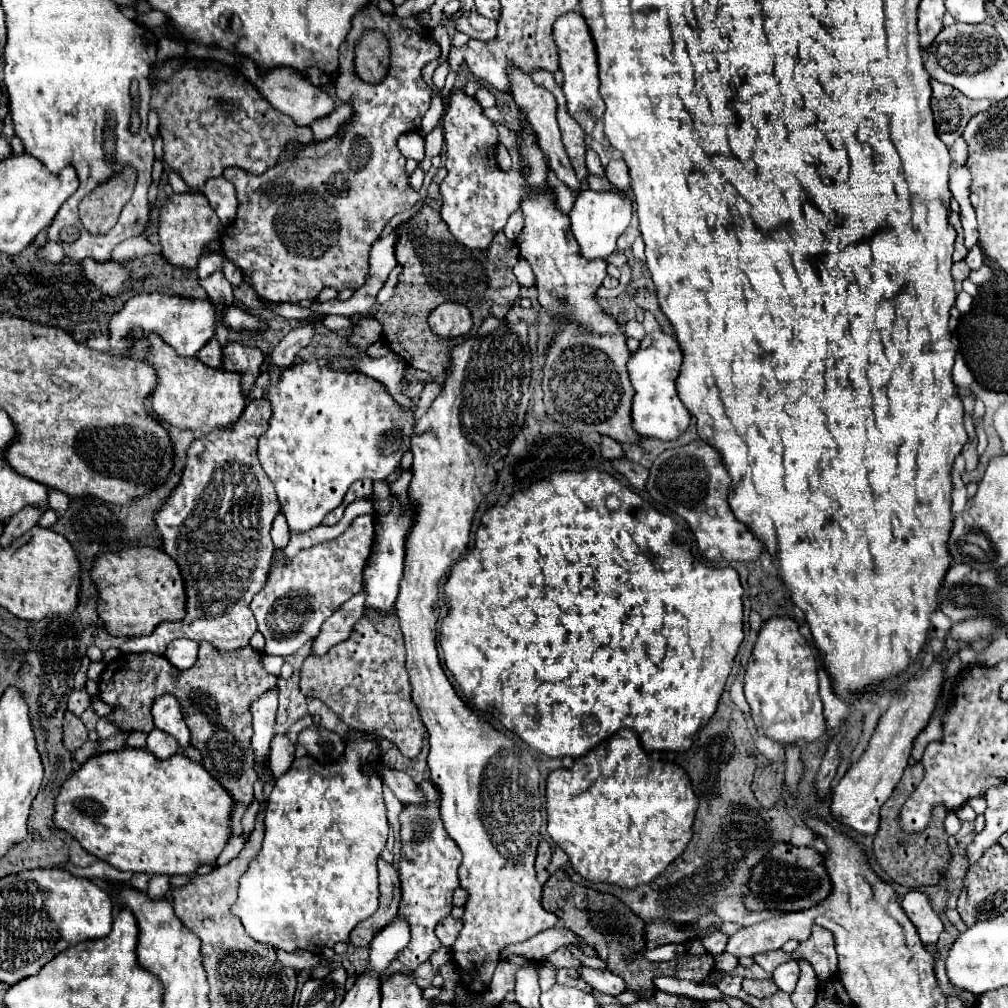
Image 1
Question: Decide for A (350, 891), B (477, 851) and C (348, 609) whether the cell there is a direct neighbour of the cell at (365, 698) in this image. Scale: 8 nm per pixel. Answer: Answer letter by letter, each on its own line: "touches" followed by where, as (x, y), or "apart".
A: touches (365, 735)
B: touches (408, 675)
C: touches (344, 639)

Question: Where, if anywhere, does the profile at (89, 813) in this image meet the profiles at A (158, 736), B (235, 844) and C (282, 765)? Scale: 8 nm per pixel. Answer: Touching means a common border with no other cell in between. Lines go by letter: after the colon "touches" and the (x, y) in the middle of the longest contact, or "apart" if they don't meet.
A: touches (159, 758)
B: touches (222, 849)
C: apart

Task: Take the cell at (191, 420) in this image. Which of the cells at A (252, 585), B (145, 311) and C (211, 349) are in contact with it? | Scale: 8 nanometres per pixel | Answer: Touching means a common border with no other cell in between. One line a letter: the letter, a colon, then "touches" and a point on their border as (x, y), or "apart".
A: touches (226, 429)
B: touches (165, 343)
C: touches (205, 363)

